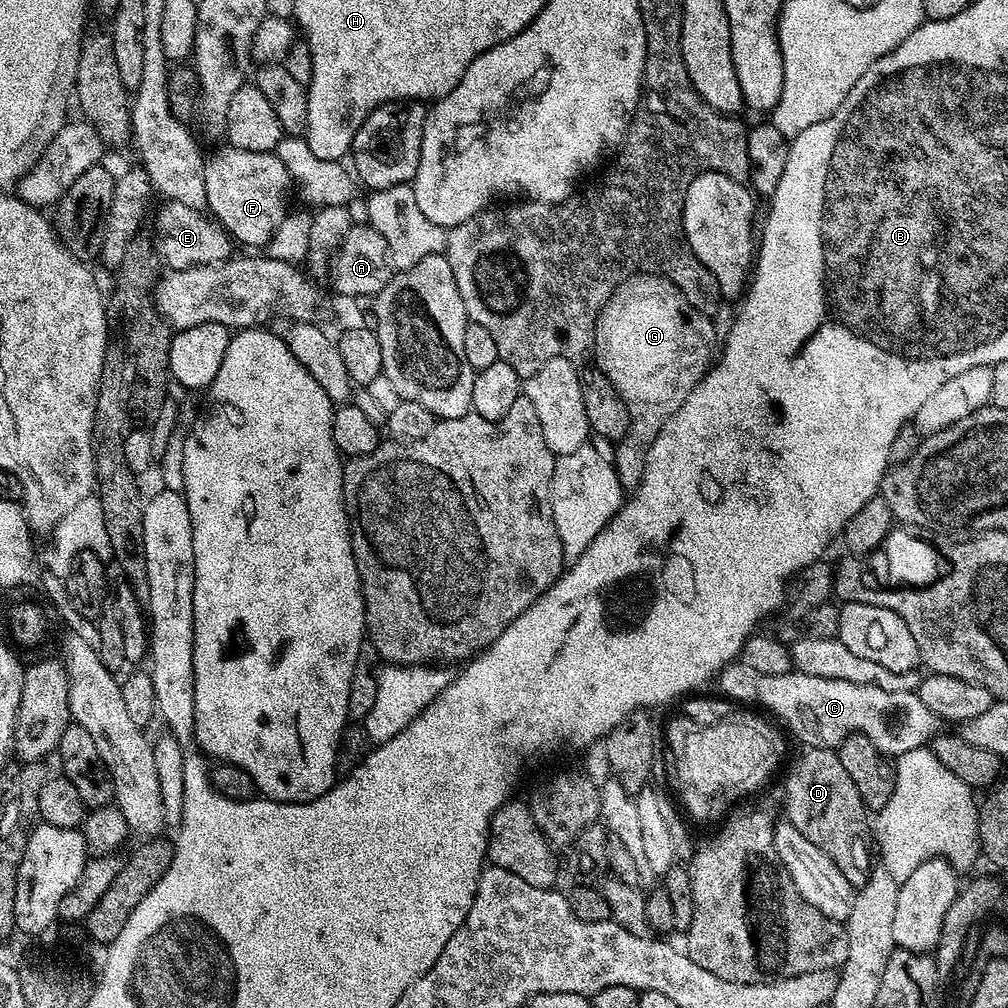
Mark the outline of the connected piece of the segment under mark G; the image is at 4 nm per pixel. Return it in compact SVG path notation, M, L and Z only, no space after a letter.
M638 272L627 276L616 285L614 294L596 319L596 342L594 345L594 364L614 386L614 390L629 405L641 404L644 408L668 408L675 410L694 386L704 377L714 360L712 347L718 344L713 317L703 316L664 276L654 272Z

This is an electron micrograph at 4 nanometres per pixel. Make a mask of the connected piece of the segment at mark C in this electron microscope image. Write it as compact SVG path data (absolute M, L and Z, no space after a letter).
M742 662L726 665L719 674L718 683L725 692L721 693L729 701L739 702L744 706L761 704L762 707L769 708L804 743L802 745L808 748L836 750L847 736L860 732L866 738L870 738L870 742L874 742L874 746L878 746L878 750L885 756L897 758L915 748L925 747L936 739L942 727L940 717L928 709L926 702L922 702L922 698L916 692L891 692L882 690L877 684L851 684L834 678L814 678L795 670L786 674L758 674L756 670L750 670Z

